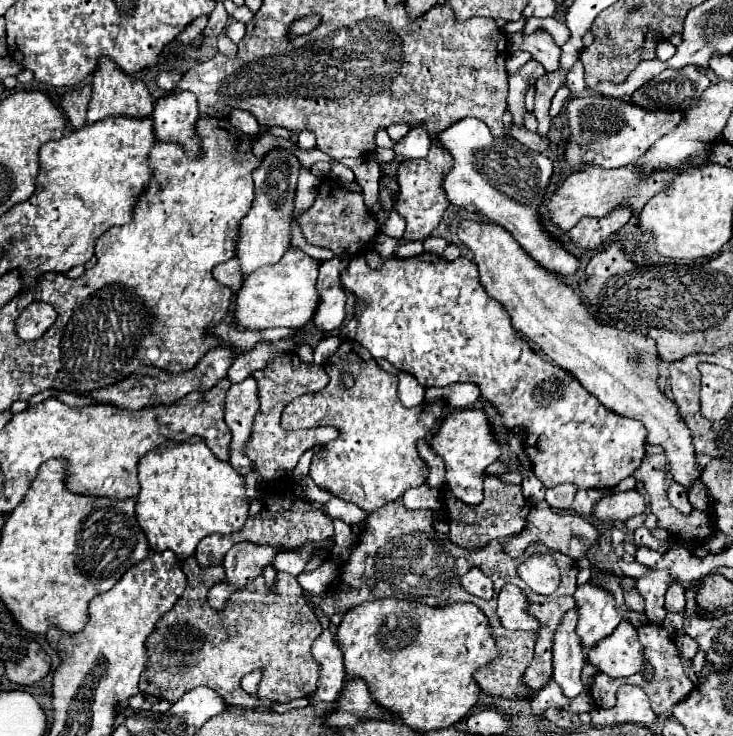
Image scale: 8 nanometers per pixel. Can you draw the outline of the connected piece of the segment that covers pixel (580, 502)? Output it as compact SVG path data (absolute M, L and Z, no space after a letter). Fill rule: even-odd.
M579 490L575 495L575 502L573 502L573 510L579 514L579 516L585 516L589 518L593 514L593 506L599 504L599 500L603 496L609 496L613 494L611 490Z

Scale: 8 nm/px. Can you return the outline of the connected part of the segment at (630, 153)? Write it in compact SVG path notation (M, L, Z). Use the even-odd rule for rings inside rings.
M579 96L567 104L569 118L569 144L565 150L565 158L569 166L585 168L589 164L601 168L621 168L637 162L661 136L669 134L683 120L683 112L649 112L637 108L619 98L603 98L595 96Z

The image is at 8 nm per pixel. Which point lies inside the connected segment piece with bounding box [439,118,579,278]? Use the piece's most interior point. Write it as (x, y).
(501, 179)

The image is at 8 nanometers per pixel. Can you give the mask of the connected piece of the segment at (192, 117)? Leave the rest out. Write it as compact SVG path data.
M169 92L155 102L155 136L161 142L179 142L189 156L197 156L199 140L193 130L197 118L197 98L193 92Z

